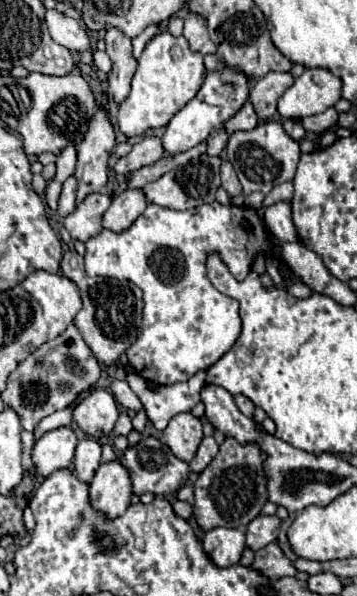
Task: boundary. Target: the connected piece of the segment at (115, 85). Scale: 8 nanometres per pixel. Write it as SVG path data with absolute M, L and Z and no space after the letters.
M109 27L105 33L105 43L107 43L107 55L111 57L111 71L109 71L109 89L107 93L115 99L115 103L121 103L129 89L131 89L131 79L137 69L137 59L133 57L133 47L131 39L123 35L117 27Z

